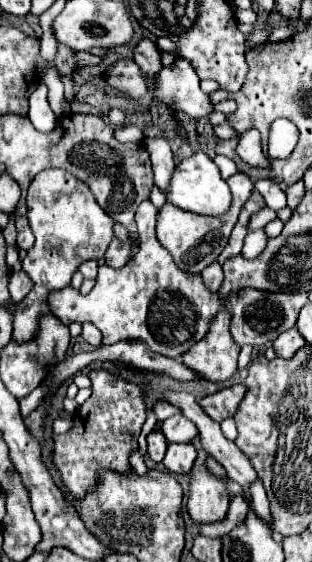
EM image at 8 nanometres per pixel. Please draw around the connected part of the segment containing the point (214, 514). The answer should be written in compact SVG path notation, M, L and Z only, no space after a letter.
M198 450L196 462L192 466L192 482L188 496L188 512L196 524L218 522L226 516L230 504L230 492L226 480L218 480L206 468L208 454Z

